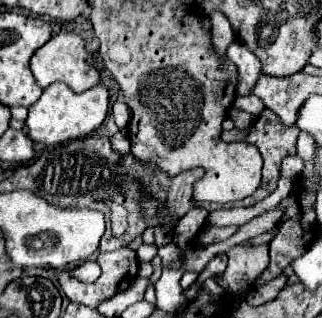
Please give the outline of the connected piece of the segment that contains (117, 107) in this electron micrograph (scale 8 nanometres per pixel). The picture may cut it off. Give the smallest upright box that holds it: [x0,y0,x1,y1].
[113,102,131,128]

